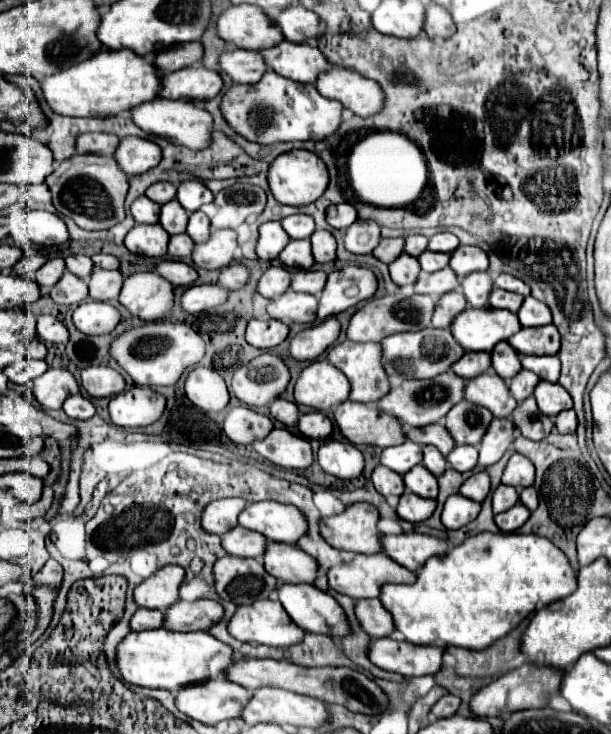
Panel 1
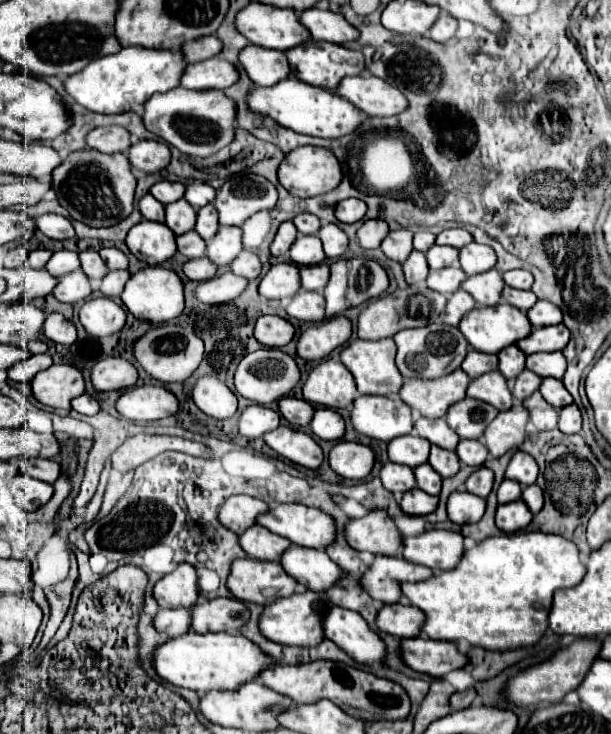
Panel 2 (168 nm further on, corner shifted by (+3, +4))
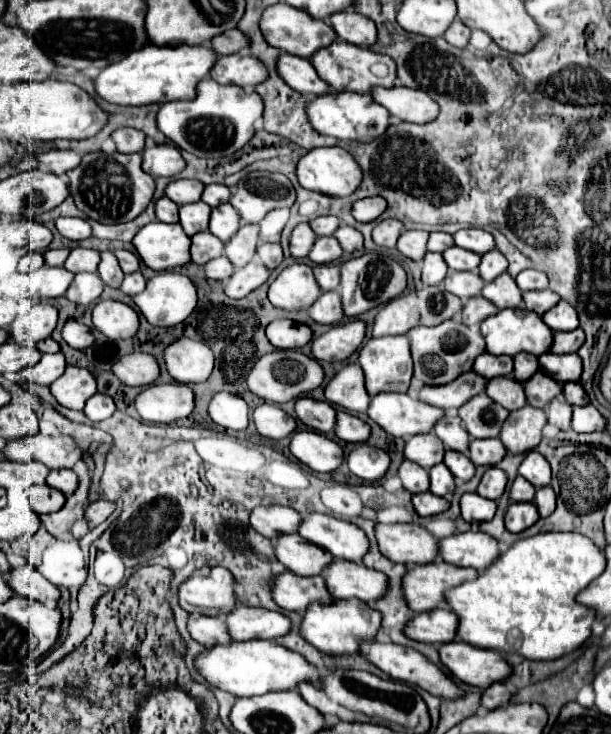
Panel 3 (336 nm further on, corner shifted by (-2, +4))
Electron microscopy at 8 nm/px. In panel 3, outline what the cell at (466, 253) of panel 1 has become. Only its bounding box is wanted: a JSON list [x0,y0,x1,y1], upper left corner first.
[479,250,507,282]

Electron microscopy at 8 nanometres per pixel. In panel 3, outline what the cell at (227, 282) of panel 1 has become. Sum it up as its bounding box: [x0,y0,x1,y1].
[257,244,283,270]

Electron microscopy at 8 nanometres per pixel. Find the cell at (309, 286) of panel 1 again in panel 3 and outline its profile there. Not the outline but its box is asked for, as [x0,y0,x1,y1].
[313,264,339,290]

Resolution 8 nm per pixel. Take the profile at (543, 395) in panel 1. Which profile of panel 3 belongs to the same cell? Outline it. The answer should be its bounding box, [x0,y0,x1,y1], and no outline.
[563,382,589,406]

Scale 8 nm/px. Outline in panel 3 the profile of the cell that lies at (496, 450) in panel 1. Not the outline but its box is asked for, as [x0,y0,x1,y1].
[499,404,547,454]

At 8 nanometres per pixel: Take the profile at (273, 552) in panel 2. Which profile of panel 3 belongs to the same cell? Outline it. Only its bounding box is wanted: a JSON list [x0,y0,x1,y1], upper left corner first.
[273,534,333,576]

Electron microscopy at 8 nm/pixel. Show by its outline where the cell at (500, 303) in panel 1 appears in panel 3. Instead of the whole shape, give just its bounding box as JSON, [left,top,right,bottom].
[523,290,559,314]

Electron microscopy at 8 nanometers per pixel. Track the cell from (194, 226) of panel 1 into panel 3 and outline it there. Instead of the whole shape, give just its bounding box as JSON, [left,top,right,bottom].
[209,204,239,242]

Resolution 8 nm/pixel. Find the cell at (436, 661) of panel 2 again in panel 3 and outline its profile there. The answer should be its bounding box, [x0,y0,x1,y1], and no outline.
[439,640,509,686]

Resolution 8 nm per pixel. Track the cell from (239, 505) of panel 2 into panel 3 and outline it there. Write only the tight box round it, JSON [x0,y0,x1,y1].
[249,504,301,540]

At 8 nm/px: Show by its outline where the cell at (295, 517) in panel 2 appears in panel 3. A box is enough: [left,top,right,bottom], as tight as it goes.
[297,514,369,562]

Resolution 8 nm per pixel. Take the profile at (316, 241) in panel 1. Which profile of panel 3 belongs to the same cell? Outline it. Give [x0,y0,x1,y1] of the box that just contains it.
[333,224,363,254]

